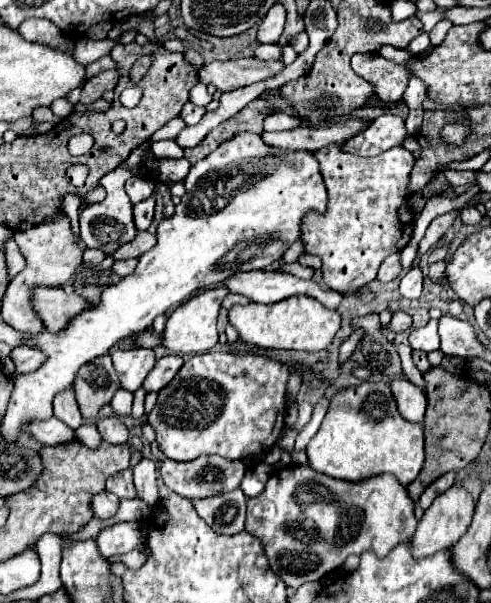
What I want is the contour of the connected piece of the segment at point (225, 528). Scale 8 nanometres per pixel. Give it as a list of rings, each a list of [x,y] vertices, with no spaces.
[[[241,489],[231,493],[223,493],[209,499],[191,501],[195,505],[197,515],[219,535],[235,535],[243,531],[245,523],[245,501]]]

